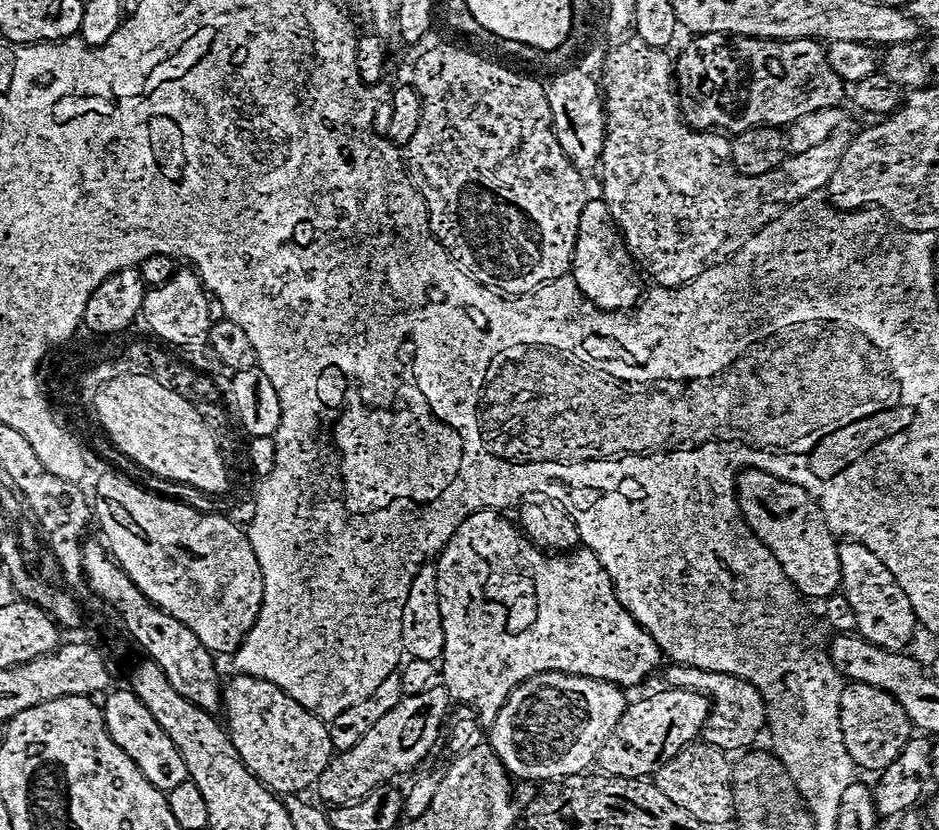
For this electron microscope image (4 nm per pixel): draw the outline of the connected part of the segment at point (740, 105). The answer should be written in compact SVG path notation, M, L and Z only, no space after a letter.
M700 34L689 40L676 68L674 64L674 84L676 80L680 91L679 115L695 131L735 134L751 128L787 126L810 110L834 108L843 96L845 99L846 85L830 70L821 41L729 38L724 34Z

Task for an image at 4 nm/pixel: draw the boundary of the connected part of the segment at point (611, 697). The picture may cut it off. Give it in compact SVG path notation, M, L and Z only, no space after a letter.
M539 672L526 678L508 695L490 726L490 747L504 763L504 769L513 777L524 780L555 782L566 776L578 776L589 771L597 763L600 747L606 742L622 715L626 705L626 692L618 684L598 678L575 676L565 672Z

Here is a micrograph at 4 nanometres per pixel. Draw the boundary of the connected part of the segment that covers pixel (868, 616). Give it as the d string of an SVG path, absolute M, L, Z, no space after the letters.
M845 539L838 550L840 588L857 616L855 631L874 646L891 652L904 652L918 629L914 606L906 598L906 590L898 586L898 578L882 566L882 558L874 550L866 550L860 540Z

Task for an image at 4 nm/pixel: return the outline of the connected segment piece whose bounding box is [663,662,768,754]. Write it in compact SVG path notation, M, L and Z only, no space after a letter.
M675 662L663 669L667 687L685 688L699 696L707 696L710 701L708 721L704 724L703 743L712 744L715 748L724 749L733 754L739 748L748 748L763 733L768 719L768 710L764 706L762 694L748 680L741 676L731 676L725 672L711 672L701 668L691 668L689 664Z

